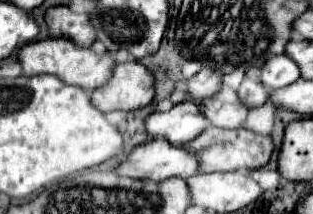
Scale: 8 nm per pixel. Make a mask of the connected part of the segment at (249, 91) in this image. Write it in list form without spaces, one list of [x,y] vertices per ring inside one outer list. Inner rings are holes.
[[[244,80],[242,86],[238,88],[238,96],[244,102],[244,106],[248,106],[248,108],[262,106],[268,100],[268,94],[270,94],[270,90],[260,86],[258,80]]]

